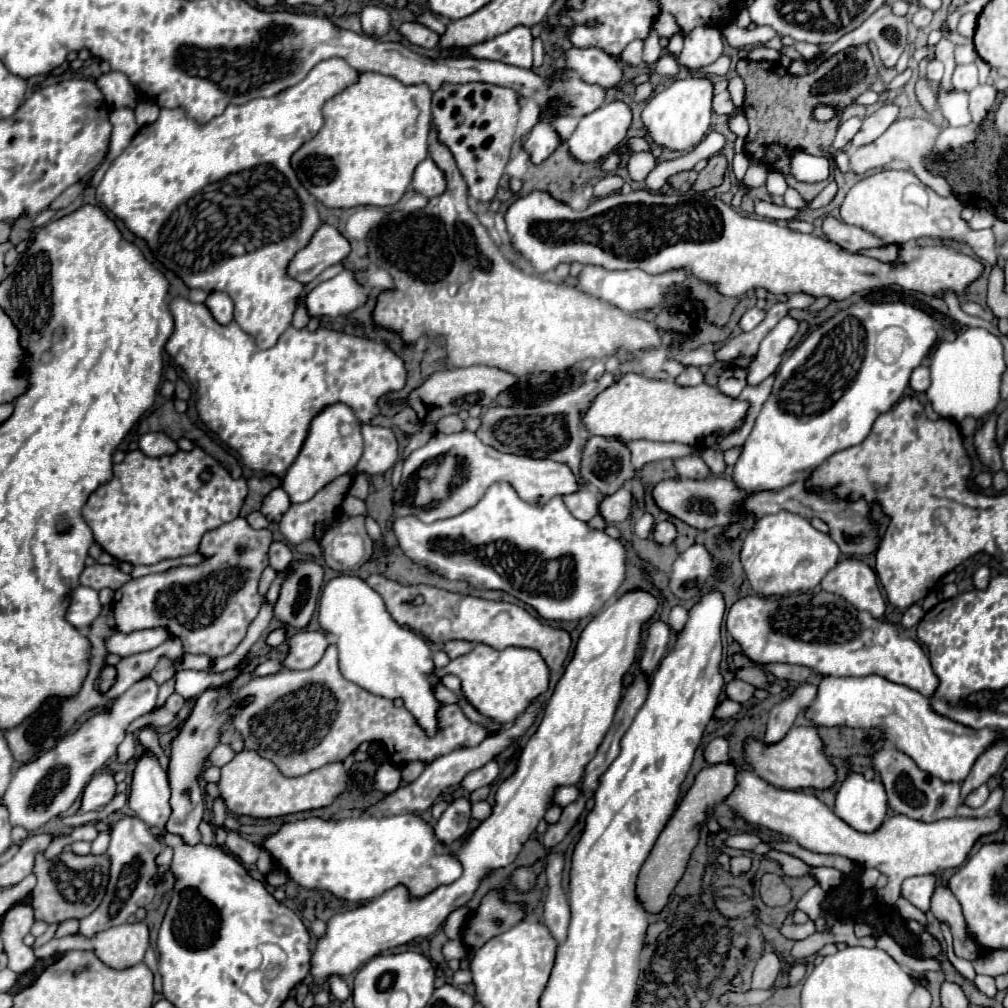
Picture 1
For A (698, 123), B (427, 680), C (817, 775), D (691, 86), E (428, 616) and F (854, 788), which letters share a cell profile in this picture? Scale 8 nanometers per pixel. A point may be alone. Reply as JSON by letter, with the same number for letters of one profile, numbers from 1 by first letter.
{"A":1,"B":2,"C":3,"D":1,"E":4,"F":5}

